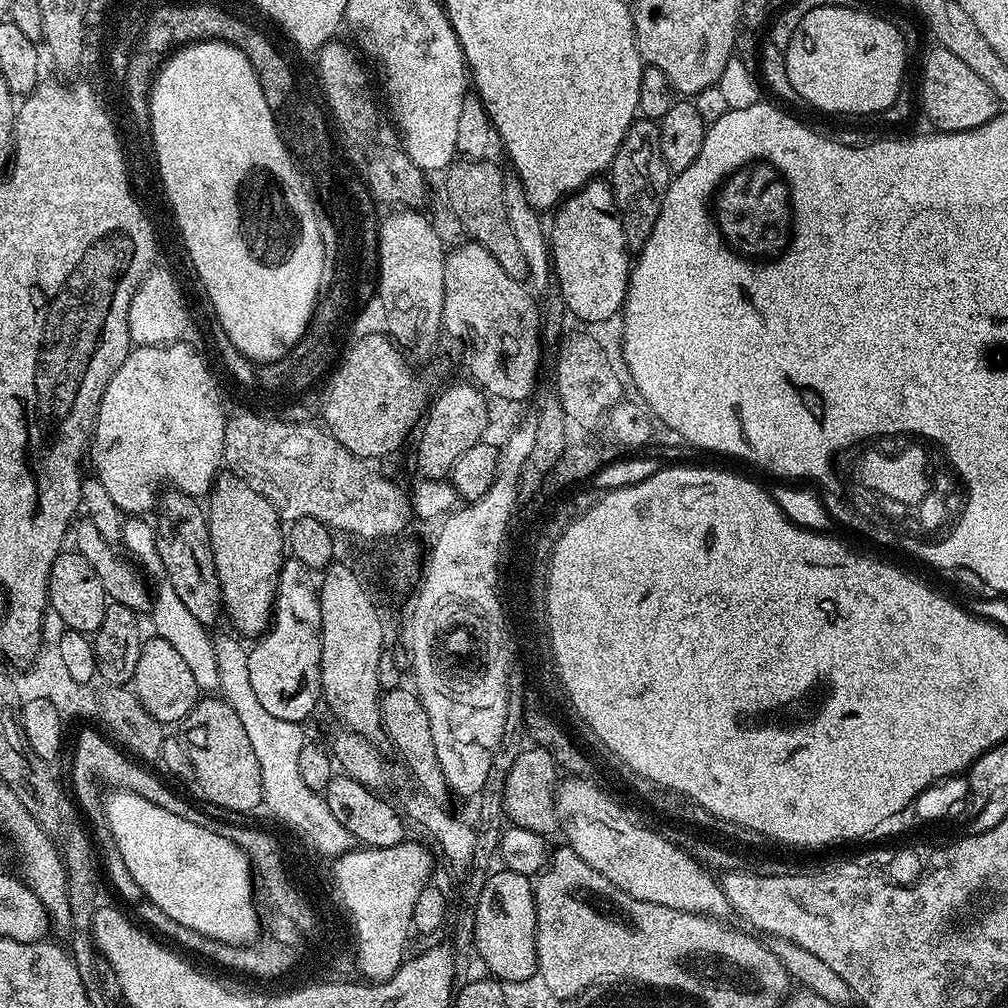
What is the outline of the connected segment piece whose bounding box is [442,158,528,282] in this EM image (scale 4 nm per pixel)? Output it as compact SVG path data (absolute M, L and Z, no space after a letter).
M461 159L447 169L442 191L448 196L449 205L454 206L465 233L475 243L490 250L490 254L494 254L498 261L498 266L502 266L510 278L524 282L528 279L526 257L522 255L522 250L518 250L518 241L514 239L514 230L510 230L510 222L502 206L504 172L498 165L499 163L490 160Z

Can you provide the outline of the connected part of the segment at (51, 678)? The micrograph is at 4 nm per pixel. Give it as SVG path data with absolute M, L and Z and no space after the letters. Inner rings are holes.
M54 644L45 647L31 666L21 672L24 673L16 674L13 679L18 698L22 703L35 699L48 700L64 718L93 714L96 719L100 720L102 724L100 726L104 727L105 731L133 757L144 762L148 762L146 760L157 761L160 758L163 740L166 737L164 726L142 707L133 691L126 691L122 688L104 688L98 696L98 706L92 708L93 689L74 684L70 674L67 673L66 666L63 665L62 654Z

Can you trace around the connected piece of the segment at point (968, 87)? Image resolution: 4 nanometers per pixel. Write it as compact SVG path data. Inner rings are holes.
M939 46L933 49L933 52L924 60L924 69L920 72L920 98L918 94L919 107L920 104L924 107L924 116L932 123L931 127L938 132L961 132L962 130L974 130L994 119L996 113L1002 108L994 90L990 90L990 86L986 86L986 81L978 78L978 74L974 74L974 70L966 66L966 62L961 62L956 55L950 54L950 50Z

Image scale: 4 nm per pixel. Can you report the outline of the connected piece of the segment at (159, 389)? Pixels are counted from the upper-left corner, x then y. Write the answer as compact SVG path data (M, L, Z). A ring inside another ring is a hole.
M184 343L133 347L126 362L122 362L110 378L100 399L100 408L96 411L96 461L108 495L115 497L121 513L144 516L151 508L153 511L165 486L185 492L187 496L207 497L224 464L224 437L200 434L200 424L226 424L220 392L199 350Z

